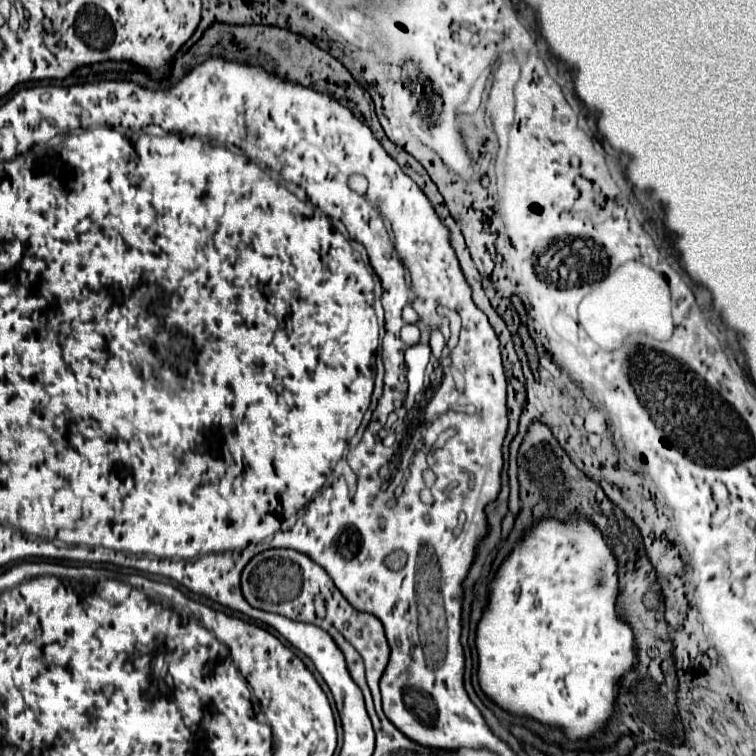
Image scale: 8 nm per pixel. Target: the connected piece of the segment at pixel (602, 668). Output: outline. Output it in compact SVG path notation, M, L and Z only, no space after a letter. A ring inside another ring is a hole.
M541 520L535 524L527 536L517 544L513 554L507 558L507 562L499 568L497 578L491 584L491 600L485 608L485 614L477 628L477 650L479 650L479 684L487 696L491 696L499 706L503 706L509 712L517 712L521 716L537 718L545 724L557 724L563 728L563 732L577 740L587 738L593 732L601 730L603 724L613 714L613 700L615 700L615 686L617 680L635 664L635 652L633 652L633 632L631 628L619 618L615 612L615 594L617 594L617 578L615 578L615 556L605 546L603 536L591 526L591 522L555 522L555 520Z

